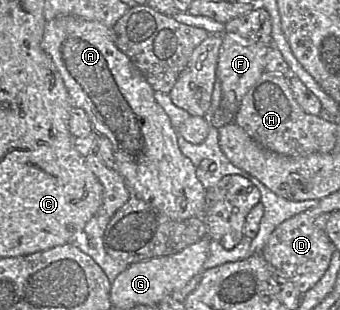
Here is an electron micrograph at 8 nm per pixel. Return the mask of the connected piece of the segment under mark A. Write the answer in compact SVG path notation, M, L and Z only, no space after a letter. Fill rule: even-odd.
M59 16L47 21L42 47L61 75L73 107L81 108L87 113L92 123L92 132L110 140L117 171L123 177L132 197L151 204L173 220L203 218L207 189L198 179L194 164L179 149L178 131L155 100L155 91L116 45L114 31L97 21L76 16Z

